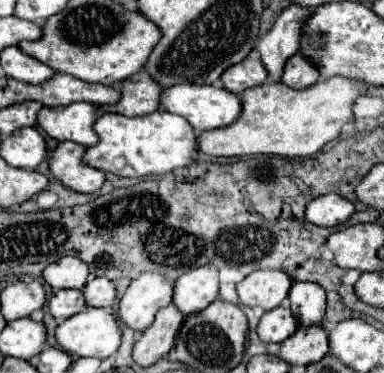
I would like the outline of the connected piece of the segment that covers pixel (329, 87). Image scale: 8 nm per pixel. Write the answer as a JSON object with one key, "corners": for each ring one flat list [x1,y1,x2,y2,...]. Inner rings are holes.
{"corners":[[322,79,316,87,294,91,284,83,264,83,240,95,240,117,222,129,202,131,196,137,196,149,208,157,242,157,242,155,280,155,312,157,328,141,340,135,344,123,352,119,352,105,366,87,350,79]]}

